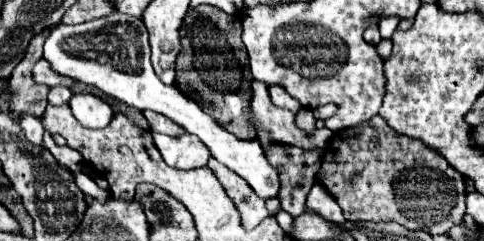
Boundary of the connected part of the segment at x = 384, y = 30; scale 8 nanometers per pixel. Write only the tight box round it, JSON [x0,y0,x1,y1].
[379,16,399,38]

